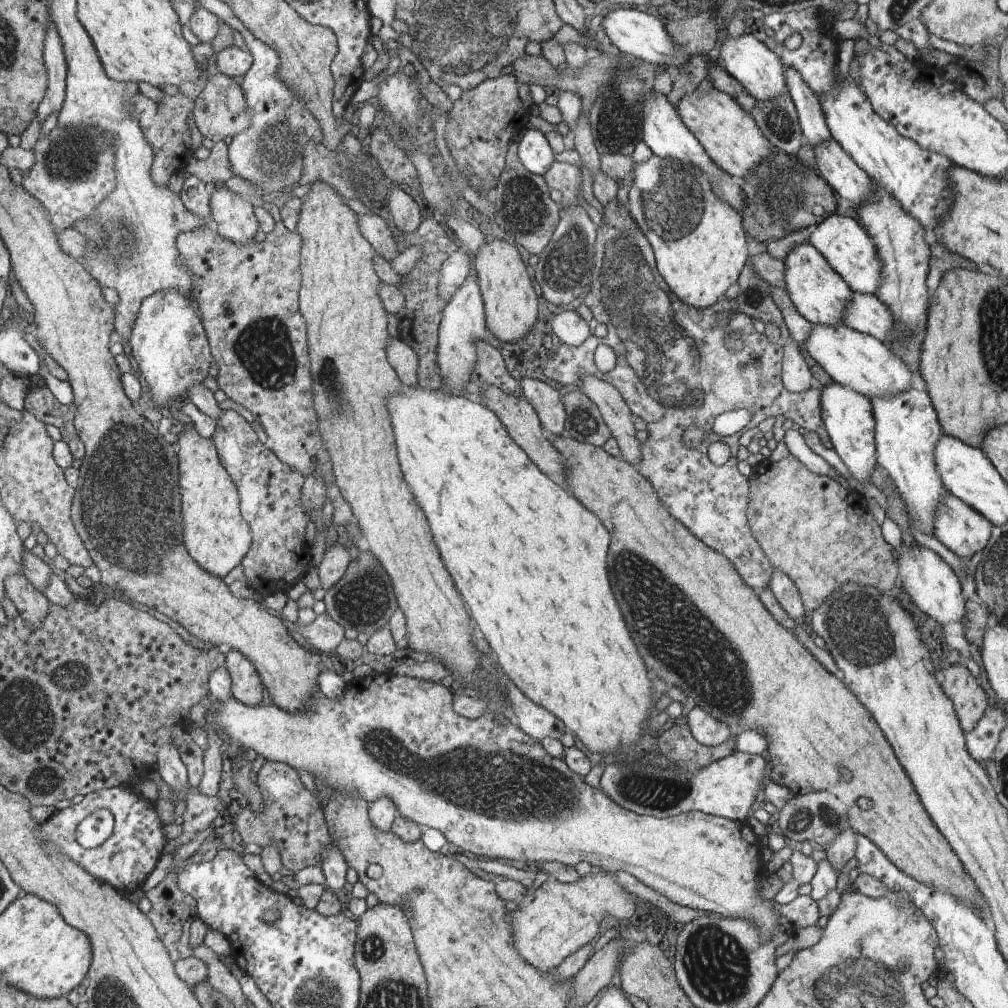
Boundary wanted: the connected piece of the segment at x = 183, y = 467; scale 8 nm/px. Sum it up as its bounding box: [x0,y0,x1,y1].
[179,426,252,579]

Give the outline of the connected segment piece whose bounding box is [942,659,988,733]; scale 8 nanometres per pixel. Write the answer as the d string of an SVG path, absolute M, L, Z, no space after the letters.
M956 659L950 660L942 670L943 691L955 706L960 726L965 733L972 732L981 716L988 708L988 698L978 681L964 664Z

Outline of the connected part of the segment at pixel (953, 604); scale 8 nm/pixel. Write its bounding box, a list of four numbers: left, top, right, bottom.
[897,542,966,629]

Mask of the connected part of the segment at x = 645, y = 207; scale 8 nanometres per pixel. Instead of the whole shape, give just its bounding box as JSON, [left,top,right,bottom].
[628,154,748,308]

